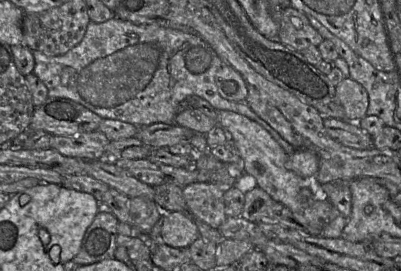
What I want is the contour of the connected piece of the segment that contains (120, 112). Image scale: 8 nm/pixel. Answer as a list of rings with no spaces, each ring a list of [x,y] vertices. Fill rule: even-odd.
[[[113,17],[103,23],[90,21],[82,41],[63,55],[49,56],[37,50],[32,52],[35,60],[33,73],[46,85],[49,97],[73,100],[102,119],[118,120],[138,128],[156,123],[175,124],[179,103],[190,96],[198,96],[217,110],[232,111],[255,121],[269,132],[287,154],[292,154],[295,150],[276,130],[254,113],[247,103],[232,102],[221,97],[215,84],[215,75],[223,62],[210,45],[194,34]]]

